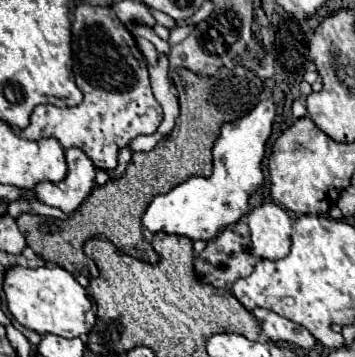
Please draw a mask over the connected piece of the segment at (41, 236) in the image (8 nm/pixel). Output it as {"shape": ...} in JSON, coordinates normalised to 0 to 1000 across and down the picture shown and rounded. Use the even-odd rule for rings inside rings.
{"shape":[[[665,182],[659,193],[625,188],[597,216],[569,216],[569,210],[552,210],[552,204],[541,204],[541,199],[518,193],[518,188],[501,188],[485,204],[485,227],[490,227],[496,255],[501,255],[507,319],[493,339],[487,364],[479,367],[479,378],[462,384],[428,423],[417,423],[417,429],[377,429],[372,434],[372,451],[366,451],[366,462],[355,473],[355,485],[332,507],[304,507],[299,518],[270,524],[242,552],[242,563],[225,574],[225,613],[220,613],[220,591],[197,613],[186,613],[180,625],[169,613],[130,613],[130,608],[79,602],[79,597],[62,597],[45,613],[56,647],[68,653],[68,664],[79,675],[79,692],[96,697],[96,709],[113,714],[124,731],[141,731],[141,737],[152,737],[163,748],[180,748],[203,770],[237,770],[248,782],[276,776],[276,748],[265,742],[259,725],[242,720],[231,697],[248,669],[259,669],[259,664],[293,664],[293,669],[315,675],[332,697],[349,697],[349,709],[366,714],[366,720],[377,720],[377,725],[411,731],[423,742],[439,742],[445,737],[439,703],[400,664],[400,602],[406,602],[411,580],[423,574],[423,563],[439,546],[473,541],[485,524],[518,513],[541,490],[563,490],[563,496],[597,490],[597,429],[592,423],[597,423],[603,395],[614,389],[620,350],[637,345],[637,339],[687,328],[699,311],[710,311],[710,300],[732,283],[727,272],[732,272],[738,249],[744,249],[738,244],[738,227],[704,193],[676,188],[676,182]]]}

